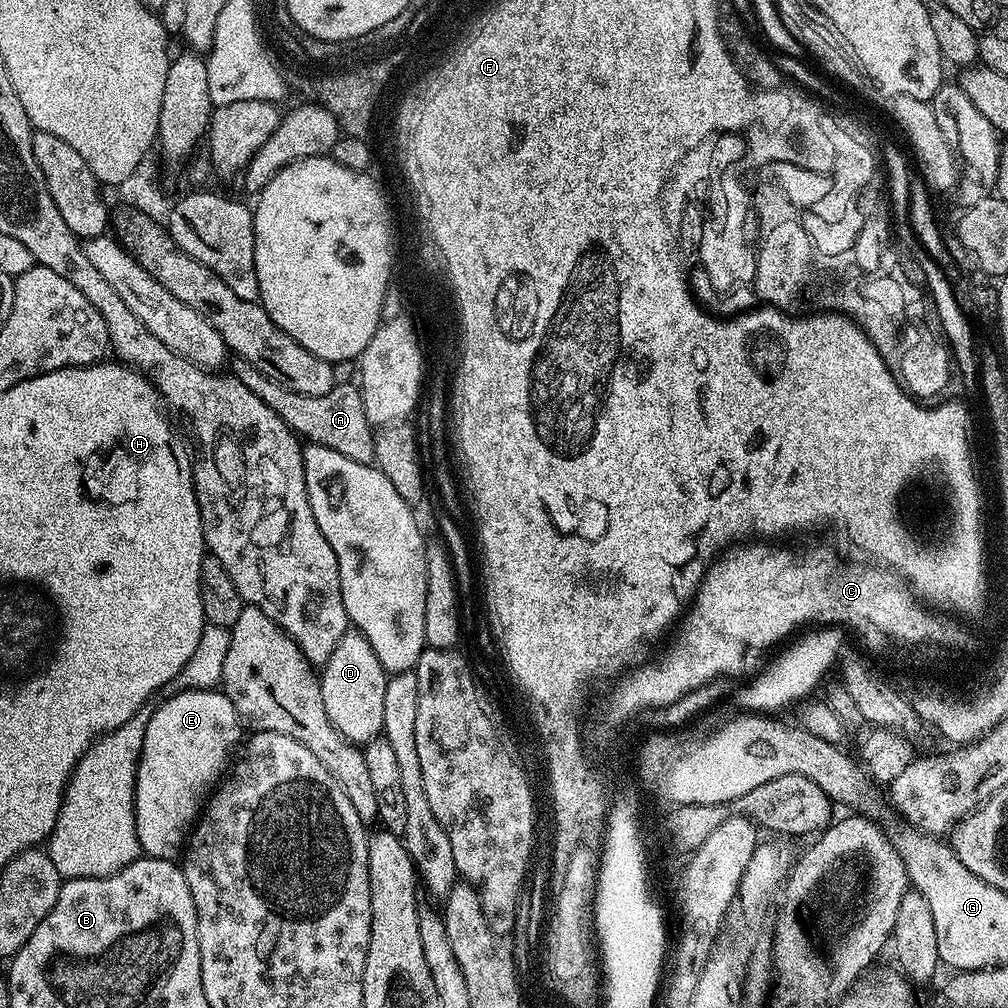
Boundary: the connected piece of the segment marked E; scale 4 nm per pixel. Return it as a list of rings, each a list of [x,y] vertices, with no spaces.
[[[184,688],[179,691],[174,693],[156,713],[153,711],[149,715],[136,771],[138,842],[145,857],[153,856],[159,860],[172,860],[175,852],[177,851],[177,855],[185,847],[190,829],[195,825],[208,797],[212,795],[225,775],[241,743],[242,721],[234,710],[234,702],[230,702],[230,698],[223,690]]]

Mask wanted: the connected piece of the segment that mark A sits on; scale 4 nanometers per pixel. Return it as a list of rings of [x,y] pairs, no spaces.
[[[236,358],[231,364],[231,371],[242,382],[242,386],[258,394],[258,398],[262,398],[262,402],[266,402],[266,406],[270,406],[270,410],[274,410],[274,414],[278,414],[278,418],[282,418],[285,426],[291,428],[297,437],[303,438],[309,444],[330,446],[330,450],[338,450],[338,454],[346,454],[346,458],[354,462],[373,463],[368,457],[368,439],[374,435],[374,426],[366,418],[366,406],[355,383],[335,384],[321,396],[298,394],[284,384],[279,384],[277,380],[266,378],[266,374],[250,366],[250,362]]]

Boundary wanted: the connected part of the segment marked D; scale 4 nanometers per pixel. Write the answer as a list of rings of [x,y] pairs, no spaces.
[[[355,630],[345,632],[323,665],[318,679],[322,706],[326,706],[330,722],[349,744],[363,746],[383,733],[382,702],[386,699],[388,677],[389,673],[378,662],[378,654],[374,654],[374,646],[370,646],[365,636]]]

